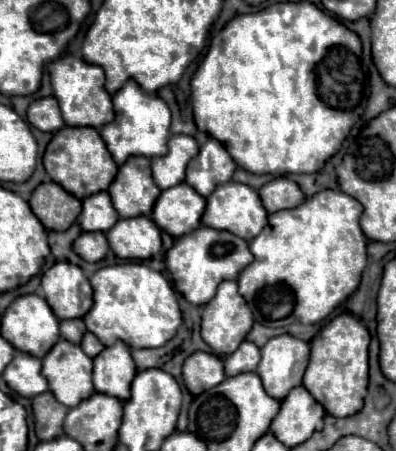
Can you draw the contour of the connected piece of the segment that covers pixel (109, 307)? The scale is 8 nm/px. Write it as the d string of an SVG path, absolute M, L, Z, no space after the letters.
M138 262L116 264L100 268L90 284L94 288L94 306L84 316L88 332L94 332L104 346L122 340L130 348L160 348L164 346L182 324L182 314L176 302L176 294L168 280Z

